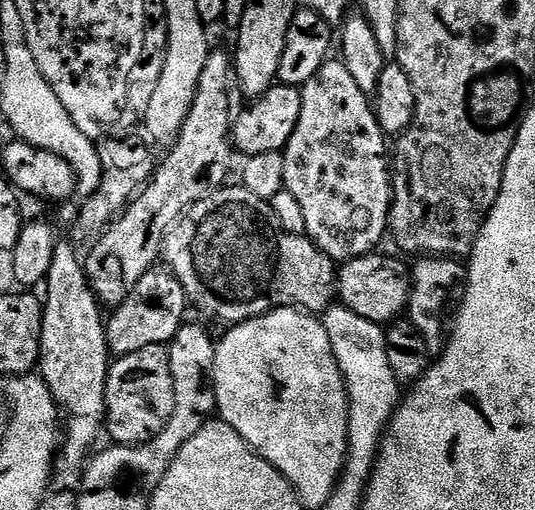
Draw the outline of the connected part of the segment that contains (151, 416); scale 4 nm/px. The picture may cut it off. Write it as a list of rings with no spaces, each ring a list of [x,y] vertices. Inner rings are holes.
[[[150,342],[144,343],[145,346],[136,347],[133,354],[128,356],[120,356],[110,365],[107,373],[107,414],[106,419],[111,420],[111,436],[116,445],[119,446],[142,446],[148,442],[154,441],[167,428],[168,422],[171,421],[172,416],[175,415],[175,371],[171,369],[171,354],[170,351],[162,344],[153,344]]]

